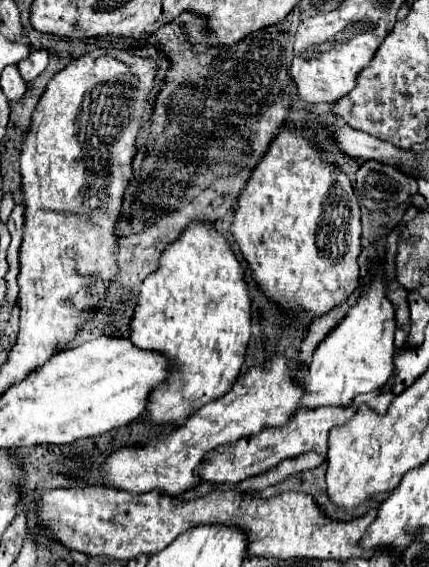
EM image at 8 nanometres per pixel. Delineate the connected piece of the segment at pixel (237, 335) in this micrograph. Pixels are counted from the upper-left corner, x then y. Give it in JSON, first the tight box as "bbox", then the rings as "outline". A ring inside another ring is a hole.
{"bbox":[129,222,251,424],"outline":[[[191,222],[181,236],[167,244],[167,248],[161,252],[157,270],[141,284],[135,314],[131,318],[129,338],[135,346],[165,352],[175,362],[173,374],[169,376],[171,382],[165,382],[165,388],[159,386],[151,394],[151,402],[147,406],[149,418],[155,424],[181,424],[189,414],[193,414],[193,410],[219,398],[219,394],[225,394],[233,386],[241,372],[247,342],[251,338],[251,296],[239,258],[235,256],[227,238],[215,230],[211,222]]]}

